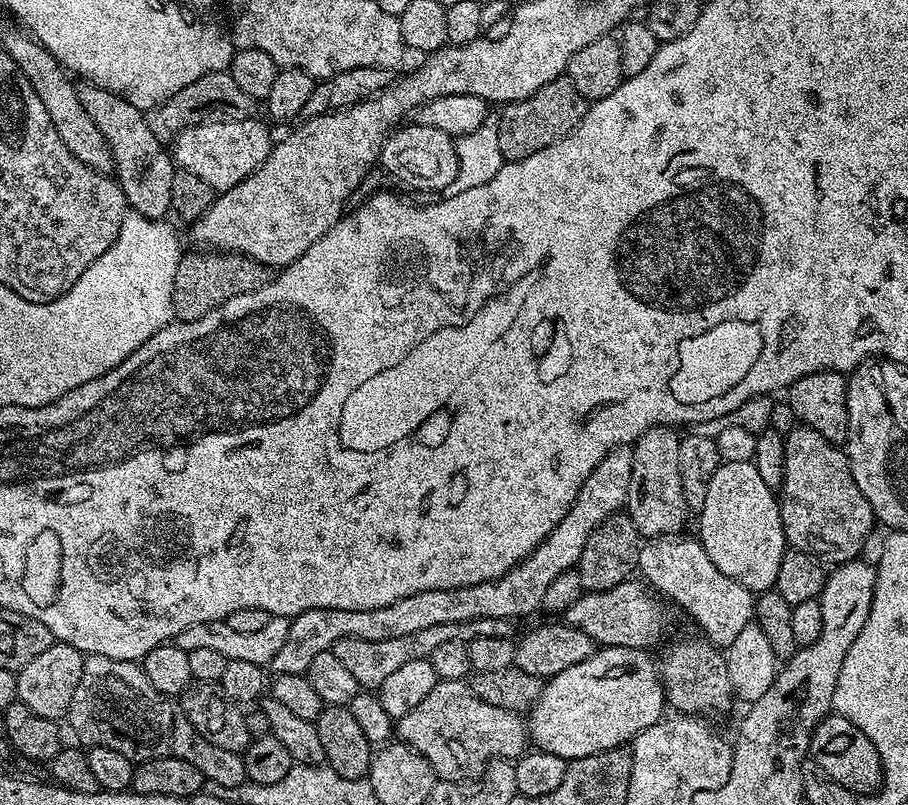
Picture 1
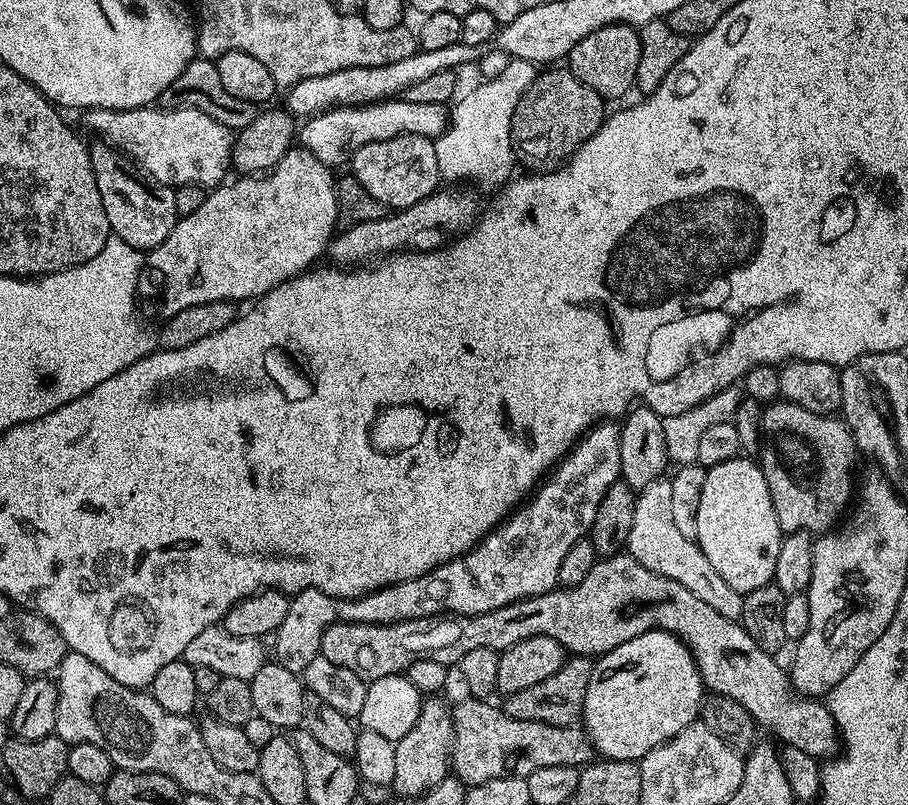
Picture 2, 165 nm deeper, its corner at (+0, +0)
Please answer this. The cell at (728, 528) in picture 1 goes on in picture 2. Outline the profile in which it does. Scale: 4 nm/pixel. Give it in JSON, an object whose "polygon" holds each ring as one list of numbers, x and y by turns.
{"polygon":[[738,455,730,462,718,462,718,466,708,469,706,486,702,486,702,502,698,502,695,541,702,554,706,554,710,566,722,574,730,587,743,594,773,583,781,539,770,486,766,486,766,478,755,459]]}

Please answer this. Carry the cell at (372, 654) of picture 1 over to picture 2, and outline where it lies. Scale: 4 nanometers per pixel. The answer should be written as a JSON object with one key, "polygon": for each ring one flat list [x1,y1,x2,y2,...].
{"polygon":[[627,554,597,559,594,570,590,570,590,574,586,574,584,581,578,582,578,586,569,588,557,586,546,594,531,596,486,614,477,616,444,614,433,620,407,620,397,624,335,624,326,630,326,634,322,634,320,655,346,670,354,670,358,678,371,682,378,678,386,678,390,674,407,673,408,668,419,660,433,660,456,666,459,665,462,657,470,654,470,650,479,648,503,650,514,646,514,642,522,642,522,638,535,636,554,638,562,642,562,646,569,653,577,656,599,658,605,652,614,650,614,646,630,642,630,638,653,630,669,632,681,640,690,650,698,666,700,676,704,679,705,689,711,690,715,695,733,699,753,717,761,729,769,728,781,745,802,750,817,758,831,758,837,755,842,744,840,732,823,699,797,692,792,687,785,665,780,665,776,661,779,659,773,653,762,650,758,642,754,642,754,638,746,634,744,625,739,620,727,620,722,614,718,614,718,610,713,610,706,602,702,602,702,598,690,594,686,586,678,586,678,582,662,578,662,574,654,574,654,570,646,570,642,562]]}

